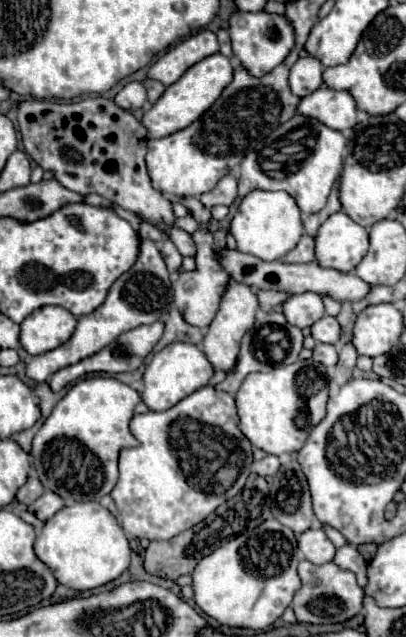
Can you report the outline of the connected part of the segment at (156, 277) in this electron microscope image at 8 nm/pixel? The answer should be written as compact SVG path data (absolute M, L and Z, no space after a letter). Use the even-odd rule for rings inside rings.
M142 240L140 256L138 256L136 264L112 284L112 288L108 290L106 302L100 308L96 308L92 314L86 314L78 320L76 332L72 334L72 338L68 342L64 342L62 346L50 350L50 352L34 356L26 366L26 376L36 382L46 382L60 368L72 366L72 364L80 362L82 358L88 358L88 356L100 352L110 342L114 342L122 332L128 332L136 326L152 324L152 322L160 320L172 300L170 286L172 284L168 278L168 270L166 270L164 258L162 258L156 242ZM152 308L154 308L154 312L152 312Z

